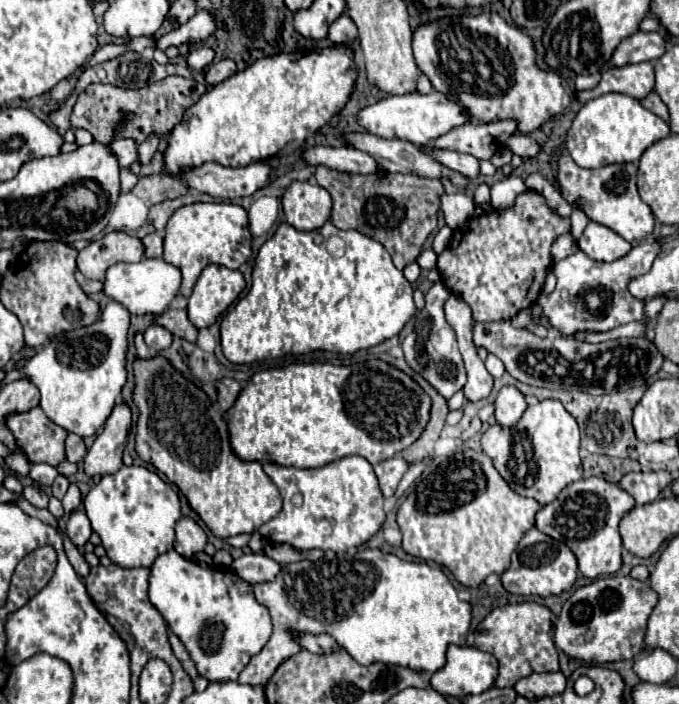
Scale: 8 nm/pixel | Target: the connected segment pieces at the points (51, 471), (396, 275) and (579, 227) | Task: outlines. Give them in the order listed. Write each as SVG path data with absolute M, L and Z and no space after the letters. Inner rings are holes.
M34 463L30 469L30 477L38 485L52 485L52 481L58 477L58 471L48 463Z
M330 221L316 229L316 231L298 231L294 229L292 225L288 223L280 223L278 231L262 245L258 257L256 257L256 265L254 265L254 273L252 273L252 287L250 291L246 293L246 297L242 297L236 307L222 319L222 325L220 325L220 335L222 335L222 351L226 355L228 361L232 363L252 363L252 361L260 361L260 359L268 359L268 357L284 357L284 355L306 355L310 351L334 351L334 353L342 353L342 355L352 355L360 349L368 349L372 345L378 345L394 335L398 335L404 325L410 321L410 317L416 313L416 305L412 301L412 285L406 281L406 277L402 275L402 271L398 271L392 263L392 257L390 253L384 249L384 245L380 245L380 241L368 237L368 235L362 235L358 231L342 231L342 229L336 229ZM337 239L341 241L341 246L346 247L344 252L328 252L327 243L329 240Z
M572 205L570 219L572 219L572 235L574 235L574 239L578 239L582 235L582 231L584 231L584 227L590 223L590 219L578 205Z

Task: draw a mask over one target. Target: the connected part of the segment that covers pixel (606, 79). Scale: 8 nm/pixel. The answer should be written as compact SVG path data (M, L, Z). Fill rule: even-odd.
M634 63L624 67L608 69L602 75L602 81L592 91L578 93L578 101L586 103L588 99L600 97L604 93L624 93L634 99L644 99L654 91L654 67L652 63Z

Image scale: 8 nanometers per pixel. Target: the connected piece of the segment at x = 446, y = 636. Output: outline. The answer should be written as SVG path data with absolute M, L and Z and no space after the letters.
M356 549L340 555L330 553L330 557L324 555L320 561L298 561L284 565L276 581L254 585L254 595L270 609L274 633L264 649L254 655L240 673L238 681L242 685L266 685L278 665L300 651L300 645L288 633L290 627L300 633L332 635L338 645L342 645L360 665L382 661L424 671L428 675L446 665L448 645L466 645L466 637L470 633L472 605L458 599L454 585L438 565L428 565L426 561L404 561L392 553L382 553L380 549Z

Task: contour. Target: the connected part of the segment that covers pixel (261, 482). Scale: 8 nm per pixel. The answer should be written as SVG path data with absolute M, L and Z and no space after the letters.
M162 357L134 363L134 401L140 409L136 453L178 485L190 507L216 537L252 533L282 509L280 491L260 463L240 461L230 447L228 425L208 397Z

